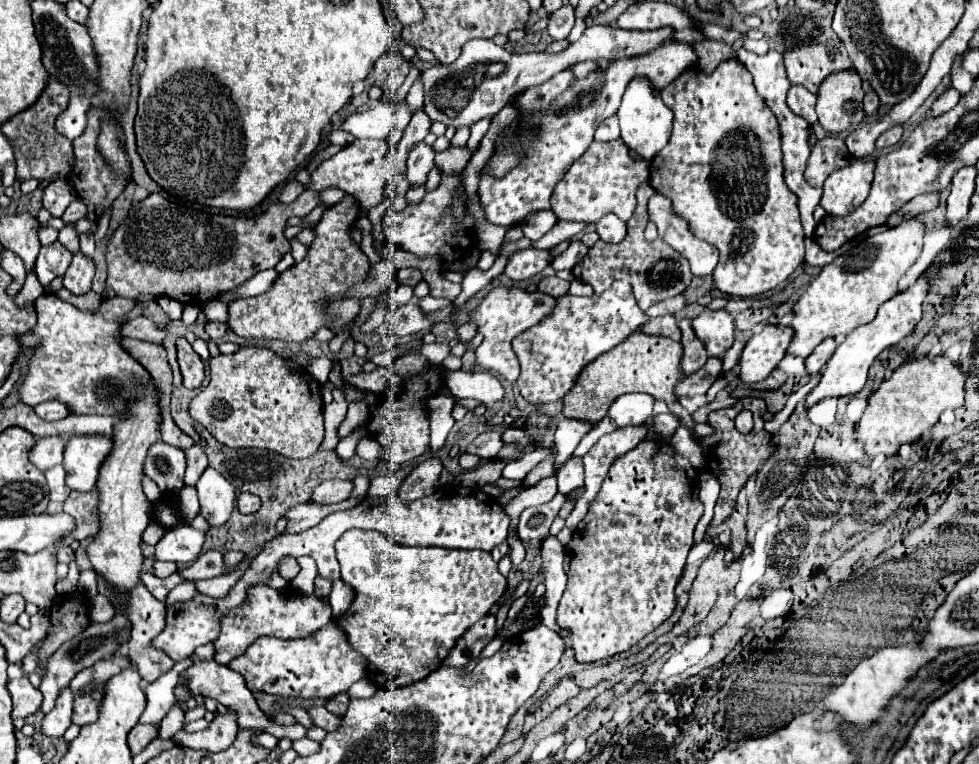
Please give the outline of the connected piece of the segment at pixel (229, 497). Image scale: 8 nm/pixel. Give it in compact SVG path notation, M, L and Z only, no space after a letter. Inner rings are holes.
M206 468L196 482L196 490L200 498L200 512L208 518L212 526L222 526L234 510L234 486L230 486L230 482L214 468Z

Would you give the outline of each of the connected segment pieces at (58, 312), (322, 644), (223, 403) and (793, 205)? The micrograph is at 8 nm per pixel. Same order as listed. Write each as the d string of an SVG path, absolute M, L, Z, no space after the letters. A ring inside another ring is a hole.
M42 294L36 298L34 308L38 312L38 322L32 328L32 334L40 338L38 348L34 350L34 356L30 360L28 374L18 388L18 396L24 404L36 406L38 402L46 400L58 400L66 406L70 406L70 414L124 414L128 404L142 398L146 394L146 382L150 378L148 370L142 368L126 350L120 346L118 340L124 336L120 334L122 326L128 322L126 314L134 308L132 300L124 298L104 298L100 306L92 312L82 312L76 306L60 300L56 294Z
M330 620L322 630L316 632L316 636L310 638L260 638L260 642L250 646L246 654L230 662L228 668L240 672L252 692L268 692L298 698L332 698L340 692L346 692L354 682L366 676L368 660L352 648L342 626Z
M248 346L234 354L220 354L210 360L210 382L190 402L190 416L200 422L218 442L230 448L268 448L288 458L310 458L324 440L320 384L308 372L292 372L270 348Z
M726 60L726 62L722 62L712 74L704 74L698 68L690 68L680 78L676 78L666 88L662 88L662 100L674 112L674 130L672 130L672 136L670 136L668 144L650 160L650 184L652 184L652 188L656 192L660 192L662 196L666 196L666 198L672 200L674 212L680 214L682 218L686 218L688 228L690 228L690 232L696 238L706 240L706 242L710 242L712 246L718 248L720 260L718 260L712 276L714 276L714 286L720 292L730 294L730 296L758 296L762 292L772 290L774 286L778 286L780 282L784 282L804 262L804 228L800 224L800 214L798 214L798 196L794 196L788 190L788 186L784 184L783 154L782 150L780 150L778 122L776 122L774 114L770 112L770 108L764 104L764 100L754 90L750 72L738 60Z

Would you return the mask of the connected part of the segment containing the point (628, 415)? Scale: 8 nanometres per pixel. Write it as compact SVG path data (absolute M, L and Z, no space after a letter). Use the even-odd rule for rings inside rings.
M626 394L610 406L608 416L616 426L642 426L652 416L652 408L654 398L648 394Z

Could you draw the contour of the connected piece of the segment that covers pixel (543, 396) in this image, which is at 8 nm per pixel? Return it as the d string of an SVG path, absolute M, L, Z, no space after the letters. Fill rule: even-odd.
M616 280L604 294L600 296L562 296L558 298L558 310L546 322L532 326L530 330L524 330L512 340L514 354L520 362L520 378L518 378L518 388L520 394L534 406L546 404L546 402L556 402L562 400L572 388L578 378L578 374L600 354L616 348L620 342L624 342L632 332L636 332L642 324L646 324L650 318L638 308L636 298L632 294L632 286L626 280Z

